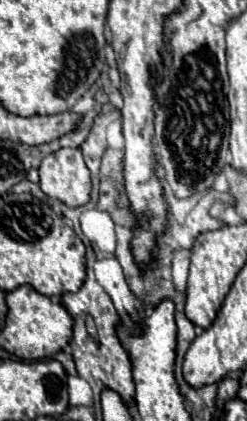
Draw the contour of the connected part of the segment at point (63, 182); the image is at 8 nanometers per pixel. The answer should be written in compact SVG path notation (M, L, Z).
M60 149L44 157L38 173L40 189L66 207L82 207L90 201L92 179L80 149Z

